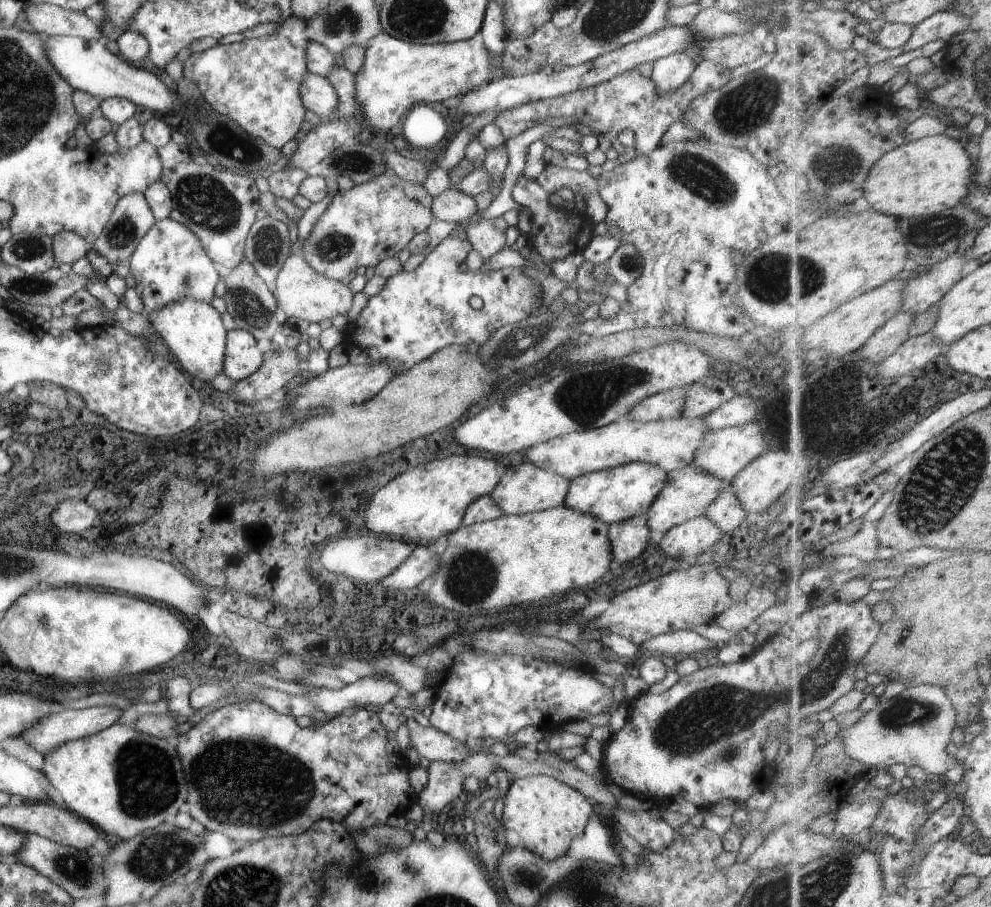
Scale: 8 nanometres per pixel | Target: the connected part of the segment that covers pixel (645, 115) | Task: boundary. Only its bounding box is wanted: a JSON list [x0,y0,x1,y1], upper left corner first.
[492,60,731,155]

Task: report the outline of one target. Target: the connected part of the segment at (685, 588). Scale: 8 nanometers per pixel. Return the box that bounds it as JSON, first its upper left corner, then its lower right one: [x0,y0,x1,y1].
[580,562,732,647]

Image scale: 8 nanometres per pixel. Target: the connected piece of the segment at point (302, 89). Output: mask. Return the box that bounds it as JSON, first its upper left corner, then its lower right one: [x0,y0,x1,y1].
[299,73,337,119]

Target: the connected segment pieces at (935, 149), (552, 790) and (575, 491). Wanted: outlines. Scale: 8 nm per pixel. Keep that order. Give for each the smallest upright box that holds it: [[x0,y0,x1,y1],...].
[[864,135,974,219],[501,776,593,861],[564,462,667,524]]

